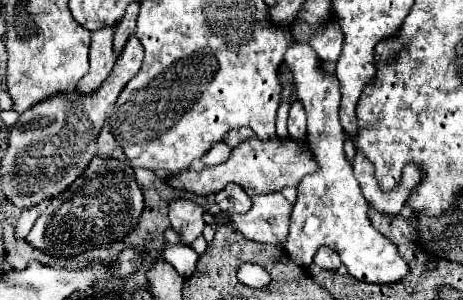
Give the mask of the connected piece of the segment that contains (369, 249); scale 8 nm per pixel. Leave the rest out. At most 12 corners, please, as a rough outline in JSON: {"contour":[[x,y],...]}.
{"contour":[[291,45],[319,171],[285,245],[309,267],[327,245],[355,279],[395,283],[407,263],[371,225],[343,153],[341,91],[311,45]]}

